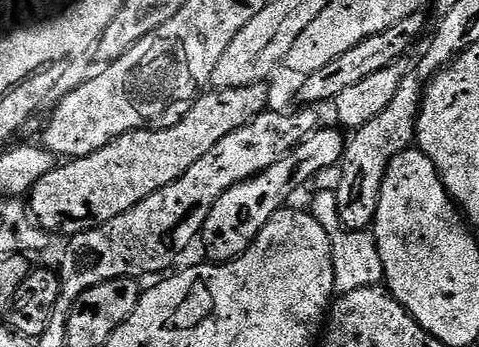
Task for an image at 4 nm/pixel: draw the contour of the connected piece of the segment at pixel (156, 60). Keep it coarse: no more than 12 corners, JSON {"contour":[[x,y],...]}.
{"contour":[[174,17],[76,86],[40,138],[58,159],[180,123],[200,86]]}

